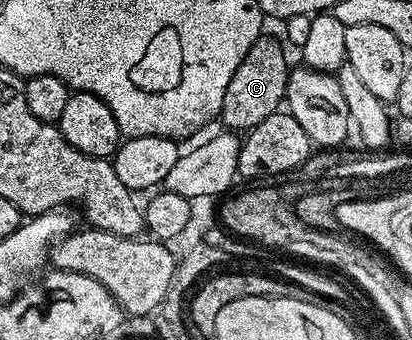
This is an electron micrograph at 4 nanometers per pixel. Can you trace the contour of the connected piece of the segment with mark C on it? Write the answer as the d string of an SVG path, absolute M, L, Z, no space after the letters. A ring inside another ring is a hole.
M269 36L256 39L252 48L248 48L248 56L240 60L240 68L236 68L232 80L228 80L220 115L220 122L226 125L223 127L227 131L245 132L256 128L256 124L268 120L268 116L279 113L285 103L286 85L292 66L291 63L286 63L287 47L279 42Z

